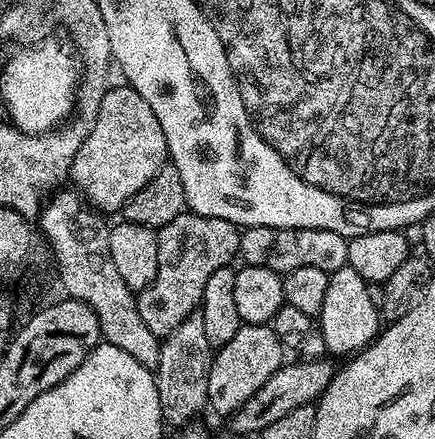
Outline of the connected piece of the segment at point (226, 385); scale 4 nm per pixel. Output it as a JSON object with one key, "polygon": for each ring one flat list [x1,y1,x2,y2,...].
{"polygon":[[241,324,238,335,222,348,215,350,212,366,208,368,208,405,216,413,231,415,262,387,285,364,286,350,274,335,271,324]]}

